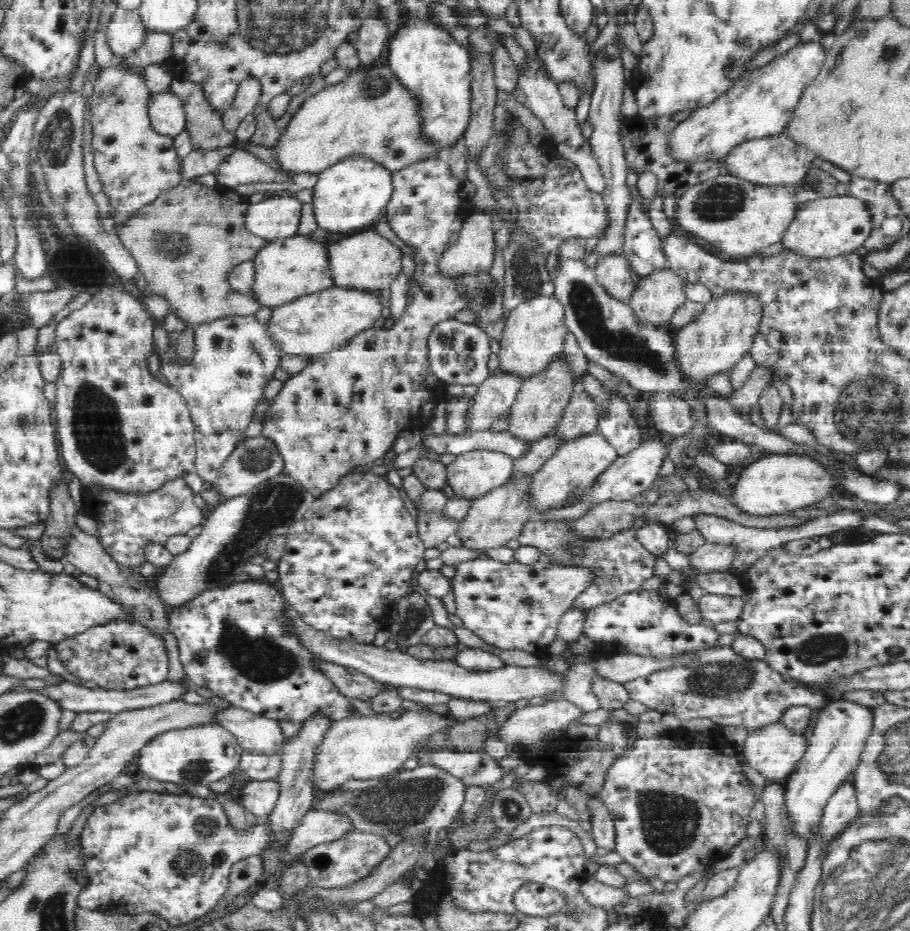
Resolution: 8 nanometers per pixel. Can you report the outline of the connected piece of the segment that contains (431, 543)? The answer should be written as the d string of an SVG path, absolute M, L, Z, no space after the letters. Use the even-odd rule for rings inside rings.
M441 512L434 514L417 514L417 532L425 548L443 548L449 536L458 532L459 522L444 520Z

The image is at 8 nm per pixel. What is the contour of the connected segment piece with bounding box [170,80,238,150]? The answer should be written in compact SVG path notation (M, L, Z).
M174 80L170 90L182 99L186 114L185 127L194 139L193 147L212 150L220 146L237 146L237 136L223 128L221 116L208 107L198 84Z

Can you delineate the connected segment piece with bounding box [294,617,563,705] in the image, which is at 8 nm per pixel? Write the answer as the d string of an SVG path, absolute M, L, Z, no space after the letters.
M299 617L296 619L296 633L300 635L302 643L318 653L330 663L346 668L356 669L358 674L364 674L380 683L390 683L404 688L418 688L428 692L442 692L452 699L468 702L492 701L499 704L516 703L520 699L536 698L553 690L561 690L563 682L554 679L544 671L544 666L536 668L519 668L506 666L495 672L475 672L467 670L456 663L422 661L409 654L390 651L385 646L366 646L346 640L338 640L324 632L314 630L308 624L303 624Z

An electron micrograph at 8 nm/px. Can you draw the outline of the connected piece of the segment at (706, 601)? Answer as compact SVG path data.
M712 594L705 595L698 603L701 616L716 624L740 620L746 604L742 599Z

